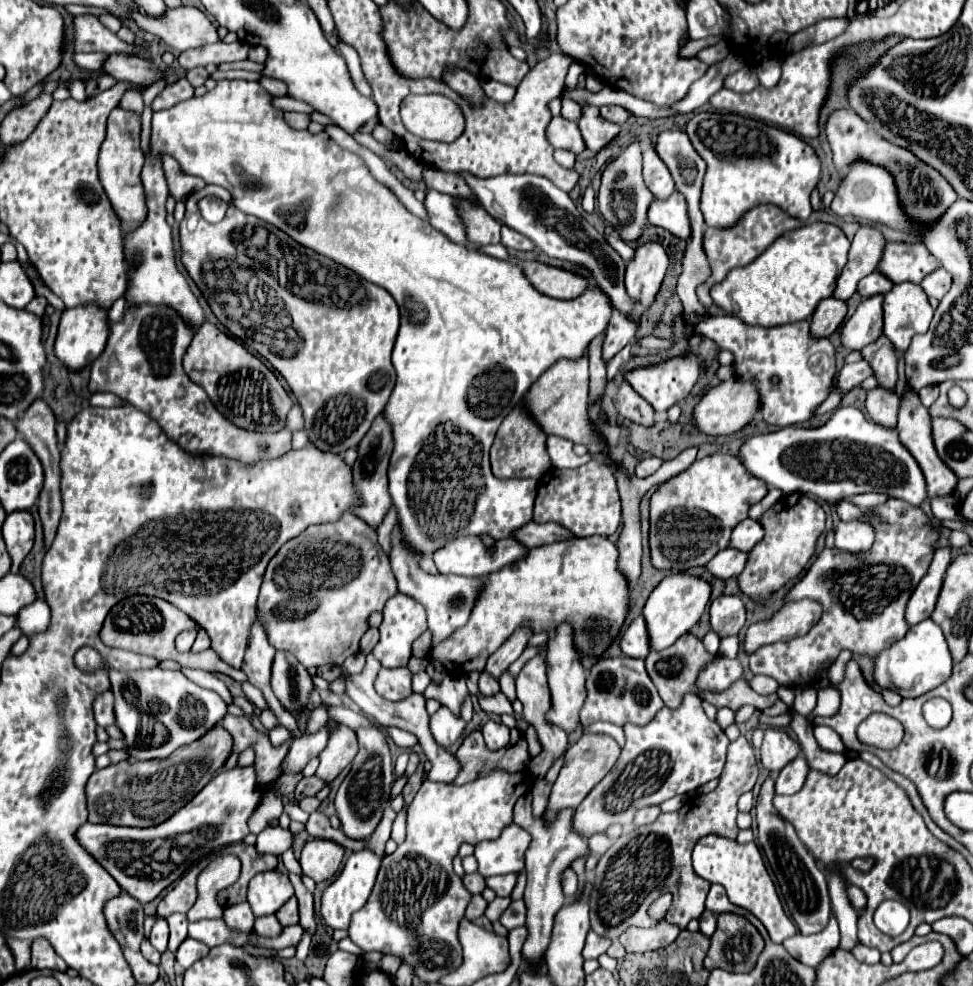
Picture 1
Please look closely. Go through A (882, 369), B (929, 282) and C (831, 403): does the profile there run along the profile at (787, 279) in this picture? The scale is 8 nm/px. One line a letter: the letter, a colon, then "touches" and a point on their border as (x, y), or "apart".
A: apart
B: apart
C: apart

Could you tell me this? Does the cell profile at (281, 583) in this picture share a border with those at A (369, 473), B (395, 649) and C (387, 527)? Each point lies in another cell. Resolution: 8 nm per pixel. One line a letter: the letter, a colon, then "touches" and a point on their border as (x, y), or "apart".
A: touches (363, 520)
B: touches (387, 601)
C: touches (380, 545)

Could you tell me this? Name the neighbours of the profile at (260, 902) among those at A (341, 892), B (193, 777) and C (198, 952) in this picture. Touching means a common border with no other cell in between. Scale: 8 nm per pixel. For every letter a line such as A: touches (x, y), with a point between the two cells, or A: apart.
A: apart
B: apart
C: apart

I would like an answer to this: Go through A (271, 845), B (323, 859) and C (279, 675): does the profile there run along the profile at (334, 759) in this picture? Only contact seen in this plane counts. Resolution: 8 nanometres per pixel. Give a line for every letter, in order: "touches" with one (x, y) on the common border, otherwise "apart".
A: apart
B: apart
C: apart

